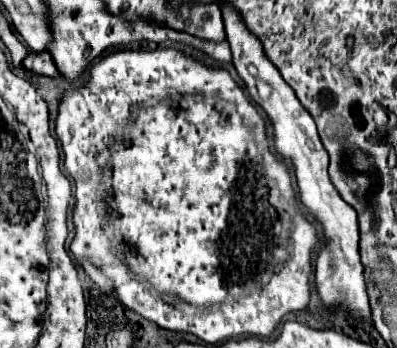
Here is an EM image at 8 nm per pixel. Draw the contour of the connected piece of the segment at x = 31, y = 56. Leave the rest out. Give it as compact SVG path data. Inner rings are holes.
M42 50L42 52L28 52L28 56L22 60L22 66L26 70L32 70L36 74L44 74L44 76L50 76L50 78L60 76L50 52L46 52L46 50Z

